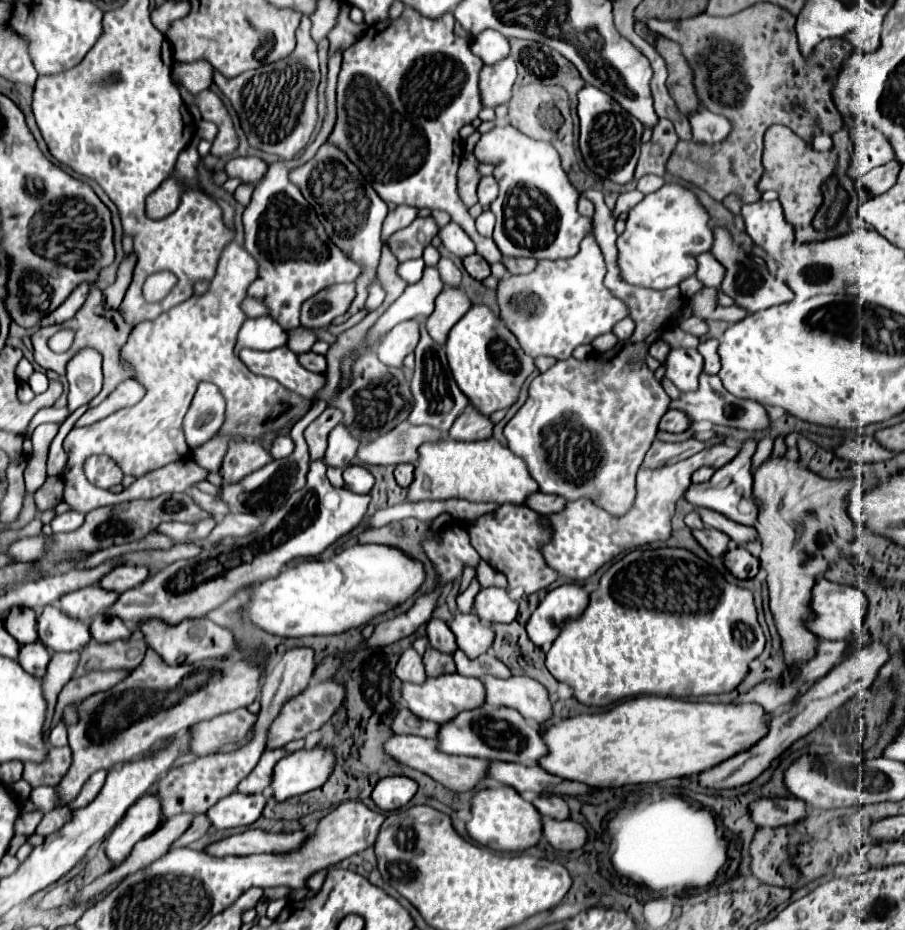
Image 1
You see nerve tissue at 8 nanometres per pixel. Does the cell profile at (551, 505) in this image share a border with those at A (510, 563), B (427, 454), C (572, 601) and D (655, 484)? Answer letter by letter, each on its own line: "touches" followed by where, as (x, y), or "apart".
A: touches (534, 511)
B: touches (530, 495)
C: apart
D: touches (558, 511)

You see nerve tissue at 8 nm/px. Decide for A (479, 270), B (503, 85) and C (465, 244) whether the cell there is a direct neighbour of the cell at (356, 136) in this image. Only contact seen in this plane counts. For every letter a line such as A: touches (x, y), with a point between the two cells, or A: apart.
A: touches (483, 258)
B: touches (478, 87)
C: touches (465, 233)

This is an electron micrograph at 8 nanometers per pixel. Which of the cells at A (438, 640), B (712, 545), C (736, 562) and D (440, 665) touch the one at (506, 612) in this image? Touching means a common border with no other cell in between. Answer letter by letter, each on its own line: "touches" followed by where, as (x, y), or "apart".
A: apart
B: apart
C: apart
D: apart

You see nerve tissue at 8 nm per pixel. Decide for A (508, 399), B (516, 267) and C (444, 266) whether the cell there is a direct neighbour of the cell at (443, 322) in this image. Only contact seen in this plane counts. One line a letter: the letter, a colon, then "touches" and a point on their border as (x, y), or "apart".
A: touches (455, 323)
B: apart
C: touches (452, 287)

